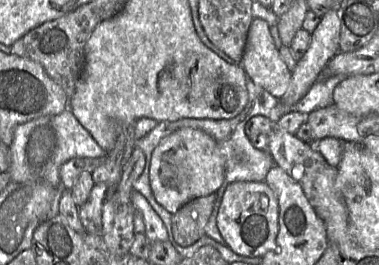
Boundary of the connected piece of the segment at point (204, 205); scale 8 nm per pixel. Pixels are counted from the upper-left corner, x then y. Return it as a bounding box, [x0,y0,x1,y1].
[172,192,216,247]

